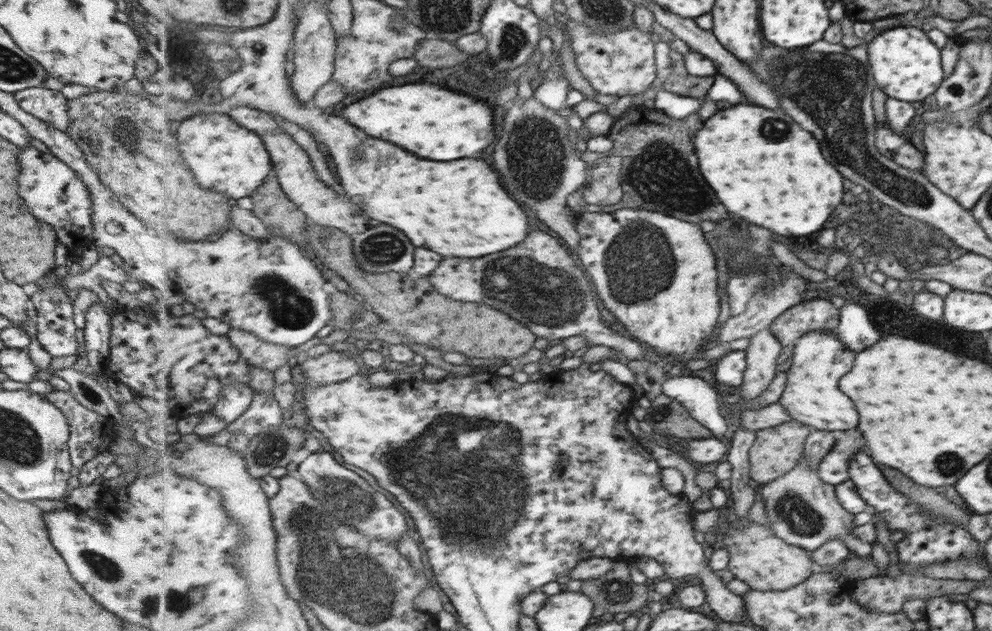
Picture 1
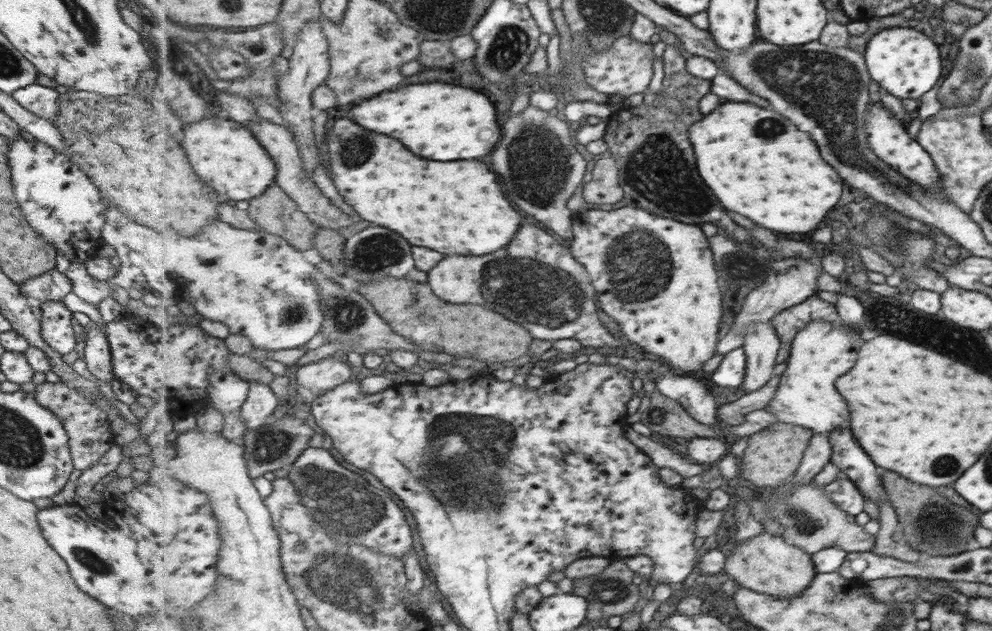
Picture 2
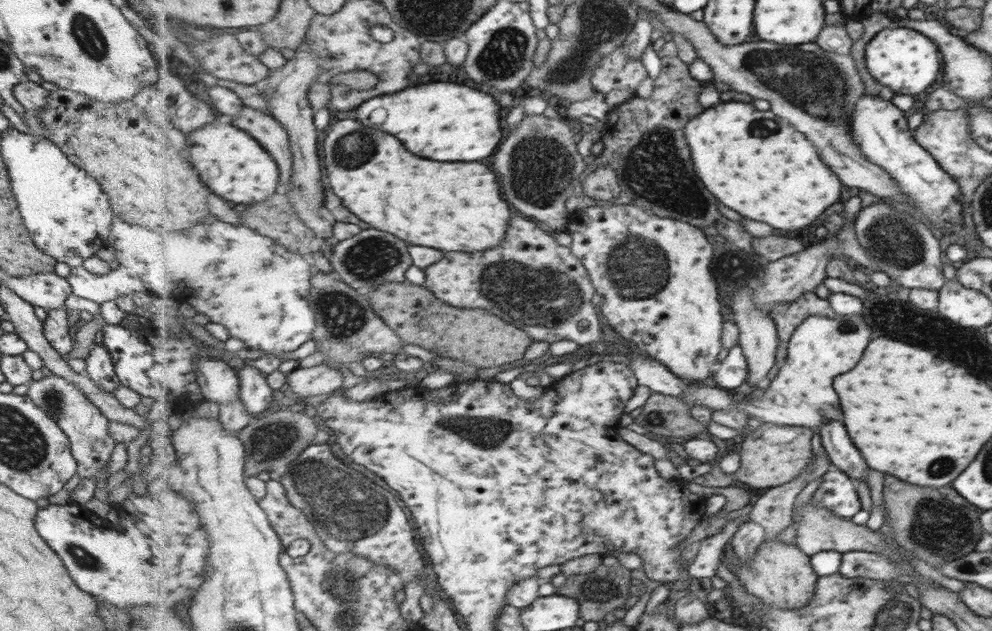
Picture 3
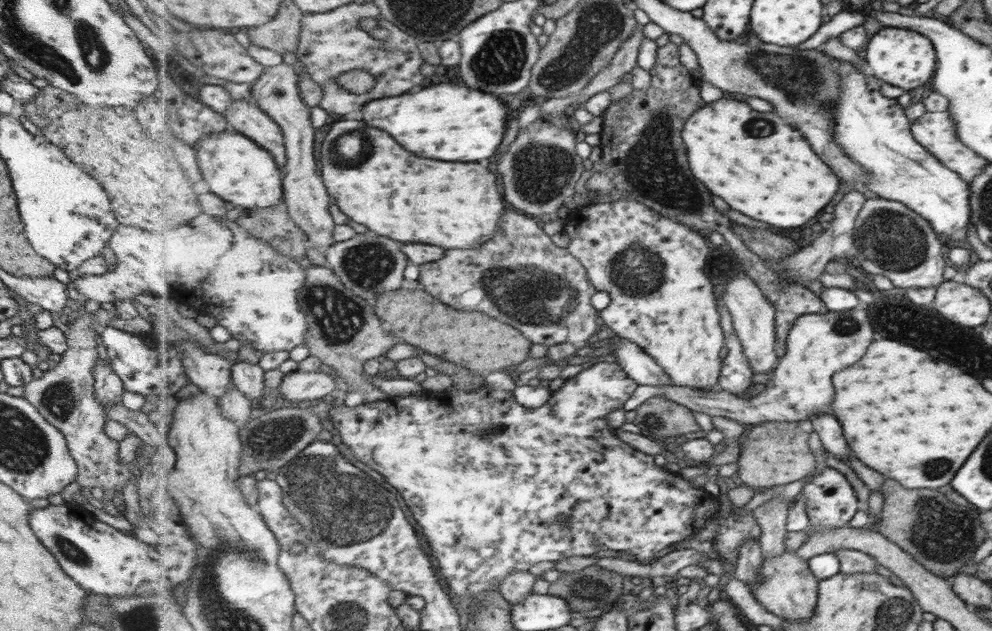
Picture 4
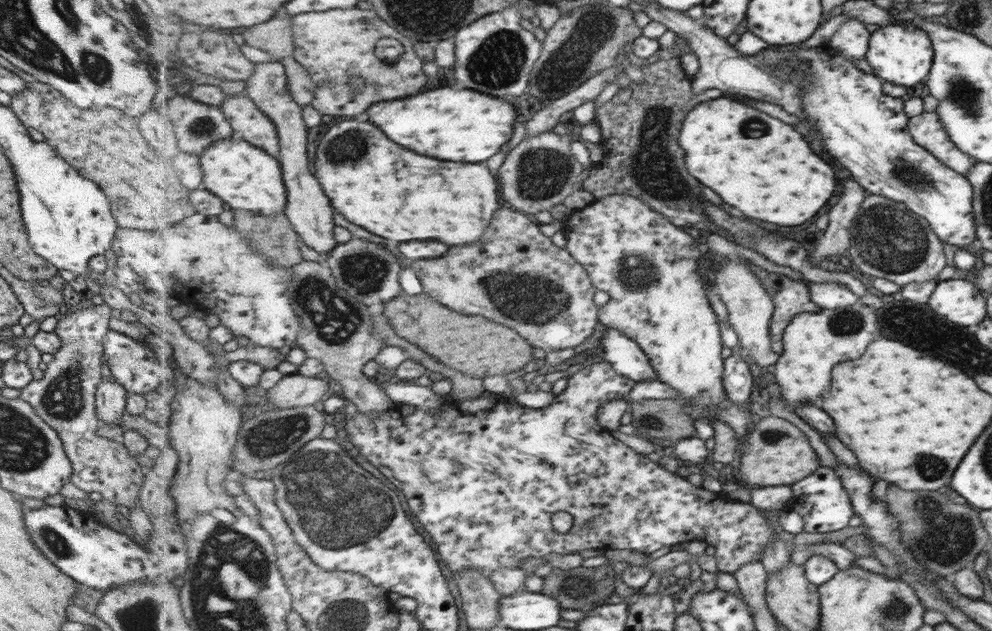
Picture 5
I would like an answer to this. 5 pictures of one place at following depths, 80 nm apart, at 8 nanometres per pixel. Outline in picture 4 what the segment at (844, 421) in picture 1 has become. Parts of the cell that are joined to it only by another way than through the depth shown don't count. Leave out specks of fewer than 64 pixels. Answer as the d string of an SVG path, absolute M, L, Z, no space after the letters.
M860 305L856 308L827 314L807 314L791 327L787 338L787 354L777 363L772 379L766 389L756 397L743 399L727 391L701 391L679 386L638 386L633 396L624 404L624 409L636 410L654 396L664 396L690 408L694 412L704 412L712 417L724 416L751 427L771 421L788 423L809 420L817 412L831 412L829 404L833 400L831 374L857 362L873 338L873 330L867 320L867 310Z

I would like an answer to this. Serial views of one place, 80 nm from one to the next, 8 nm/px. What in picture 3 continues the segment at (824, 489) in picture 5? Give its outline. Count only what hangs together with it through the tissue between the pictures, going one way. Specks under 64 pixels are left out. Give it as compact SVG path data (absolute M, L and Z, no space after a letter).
M830 467L823 473L819 488L813 492L816 506L824 506L835 516L850 519L861 508L852 481L839 469Z

